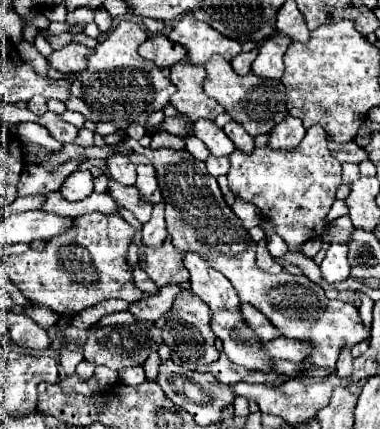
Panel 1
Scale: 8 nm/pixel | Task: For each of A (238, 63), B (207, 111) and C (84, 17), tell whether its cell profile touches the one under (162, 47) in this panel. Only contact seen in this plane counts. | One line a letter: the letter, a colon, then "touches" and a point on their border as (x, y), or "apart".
A: apart
B: touches (178, 63)
C: apart

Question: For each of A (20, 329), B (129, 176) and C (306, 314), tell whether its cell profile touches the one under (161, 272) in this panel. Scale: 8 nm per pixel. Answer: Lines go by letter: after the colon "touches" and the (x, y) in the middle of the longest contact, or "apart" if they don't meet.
A: apart
B: apart
C: touches (173, 244)

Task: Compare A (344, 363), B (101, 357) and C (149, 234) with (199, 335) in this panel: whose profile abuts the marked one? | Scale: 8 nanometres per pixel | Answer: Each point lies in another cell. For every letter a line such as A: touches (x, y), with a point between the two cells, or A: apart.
A: apart
B: touches (160, 332)
C: apart

